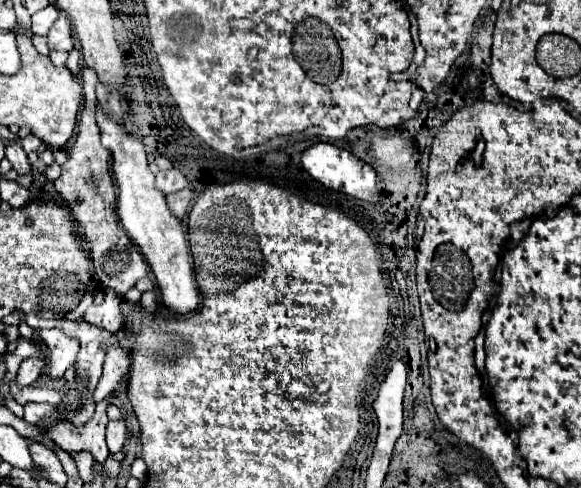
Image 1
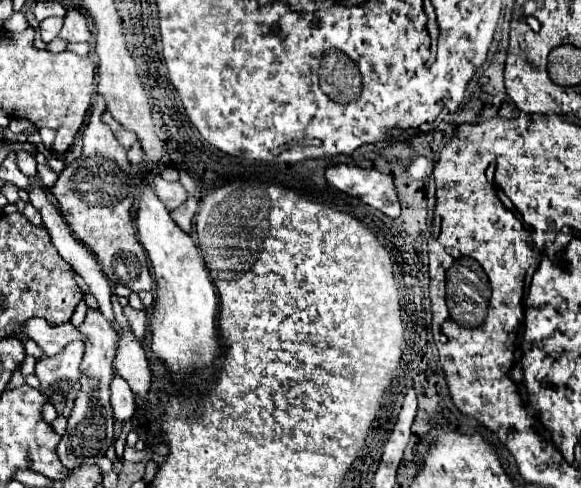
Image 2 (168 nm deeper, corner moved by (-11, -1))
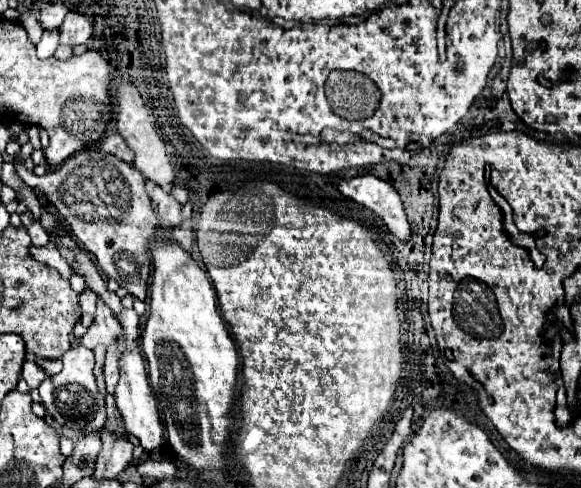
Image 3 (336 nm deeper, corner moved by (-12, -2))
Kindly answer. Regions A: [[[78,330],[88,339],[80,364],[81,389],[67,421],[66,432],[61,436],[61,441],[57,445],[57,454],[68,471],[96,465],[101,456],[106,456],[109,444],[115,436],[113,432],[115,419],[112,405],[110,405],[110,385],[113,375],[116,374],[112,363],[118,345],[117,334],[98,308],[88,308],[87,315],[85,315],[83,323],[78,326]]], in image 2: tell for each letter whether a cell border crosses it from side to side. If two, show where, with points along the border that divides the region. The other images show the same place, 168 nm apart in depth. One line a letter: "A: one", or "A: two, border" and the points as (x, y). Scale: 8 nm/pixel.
A: one

